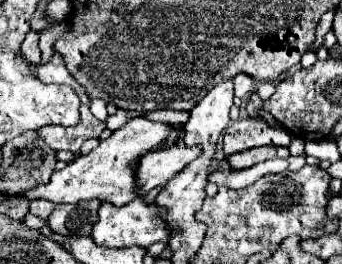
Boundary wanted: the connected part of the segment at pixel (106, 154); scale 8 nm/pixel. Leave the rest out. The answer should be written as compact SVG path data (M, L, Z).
M143 116L129 120L125 126L121 126L119 130L115 130L107 140L103 140L93 152L89 152L87 156L77 156L71 164L67 164L63 170L53 172L49 184L39 186L39 188L31 188L23 194L23 198L27 200L35 200L35 198L43 198L55 204L63 204L63 202L81 202L81 200L101 200L101 202L111 202L115 206L125 206L135 198L145 200L147 204L155 202L155 196L159 196L159 192L163 190L163 186L153 188L147 194L139 194L137 190L137 168L141 158L151 152L151 150L159 150L163 148L163 144L167 144L167 138L171 132L177 132L177 136L183 136L183 124L179 126L169 126L163 122L151 122Z

